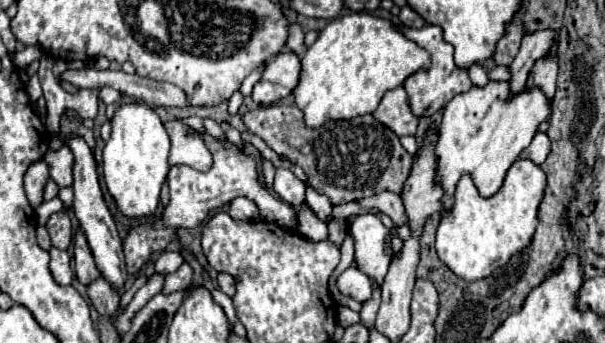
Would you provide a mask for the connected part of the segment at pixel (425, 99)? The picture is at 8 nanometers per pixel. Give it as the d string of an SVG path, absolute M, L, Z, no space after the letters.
M425 25L421 29L401 27L401 31L405 31L405 35L409 39L413 39L417 45L421 45L423 49L427 49L431 53L431 67L429 67L429 71L417 71L403 85L407 95L409 95L409 103L413 107L413 113L417 117L431 117L437 109L445 107L455 95L459 95L463 91L469 91L469 87L473 83L471 83L467 71L455 65L455 61L453 61L453 47L449 43L445 43L443 29L439 25Z

